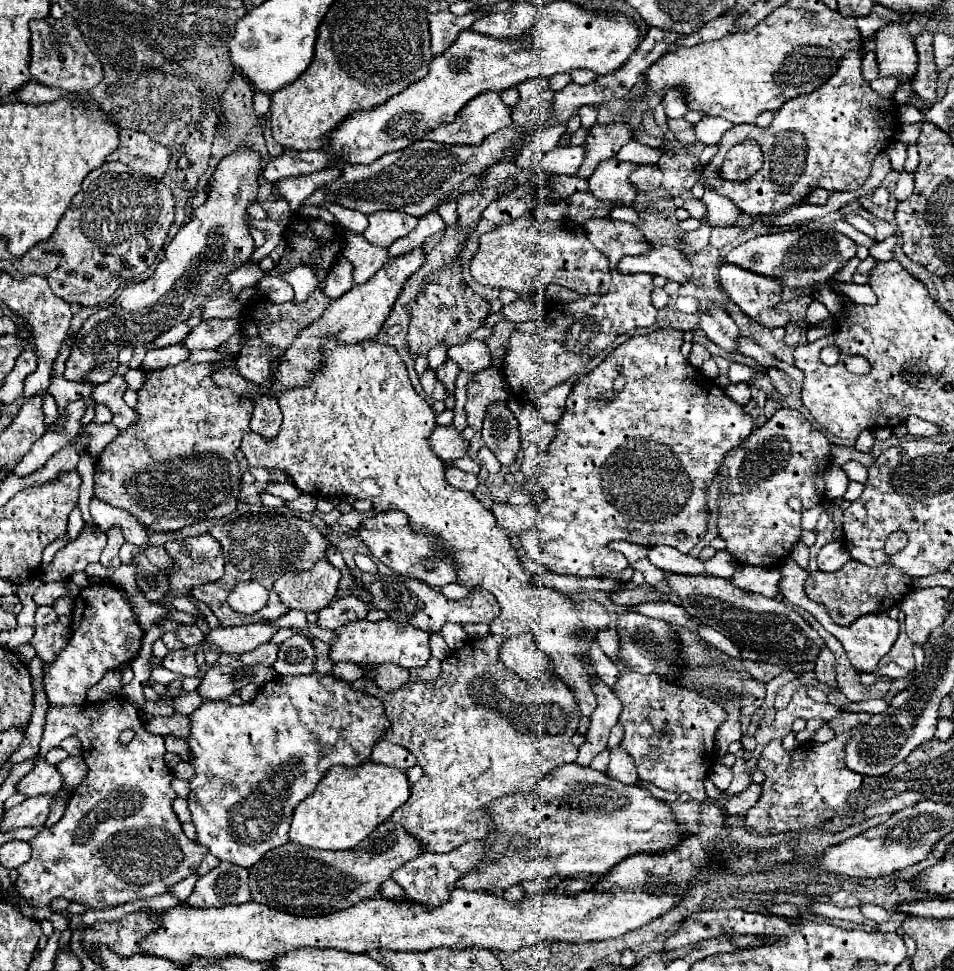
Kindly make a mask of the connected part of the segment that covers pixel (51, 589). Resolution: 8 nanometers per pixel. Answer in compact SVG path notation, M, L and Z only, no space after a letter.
M60 582L43 583L34 594L34 602L36 604L54 604L54 600L64 594L66 592Z

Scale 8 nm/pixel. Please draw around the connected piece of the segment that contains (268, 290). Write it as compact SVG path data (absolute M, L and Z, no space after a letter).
M264 276L260 282L258 282L258 288L262 290L262 294L272 300L272 302L288 302L294 298L294 291L292 286L282 278L278 276Z

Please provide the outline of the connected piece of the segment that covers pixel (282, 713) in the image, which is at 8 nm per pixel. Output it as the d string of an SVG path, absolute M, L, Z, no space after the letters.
M308 674L308 676L276 676L274 680L270 680L266 684L266 688L260 688L256 698L252 702L246 702L242 706L232 706L230 702L202 702L200 708L196 708L192 714L188 714L190 718L190 736L188 736L188 746L190 746L190 754L188 754L188 764L194 768L194 776L188 780L190 782L190 796L188 796L188 804L190 804L190 812L192 812L192 822L196 826L196 842L206 846L210 850L212 856L216 856L218 860L228 860L232 864L250 868L254 866L268 850L282 846L288 842L288 830L290 830L290 820L292 820L292 812L294 808L316 788L316 784L326 776L326 772L332 766L360 766L362 762L366 762L370 758L372 746L374 742L378 742L382 738L382 732L388 728L388 720L384 716L384 706L358 690L352 690L350 684L336 680L328 674Z

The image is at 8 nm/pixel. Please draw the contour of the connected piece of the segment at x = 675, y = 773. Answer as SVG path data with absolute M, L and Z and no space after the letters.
M634 670L620 672L618 682L614 684L614 694L622 702L620 722L624 724L624 740L620 746L634 758L640 780L652 782L654 786L658 786L662 790L688 792L692 800L702 804L704 812L718 810L718 806L714 806L708 800L708 794L704 790L704 778L708 776L710 768L714 766L714 758L716 758L714 734L716 734L718 726L726 720L724 708L720 708L714 700L702 698L700 694L696 694L684 686L666 682L658 674L640 674Z

